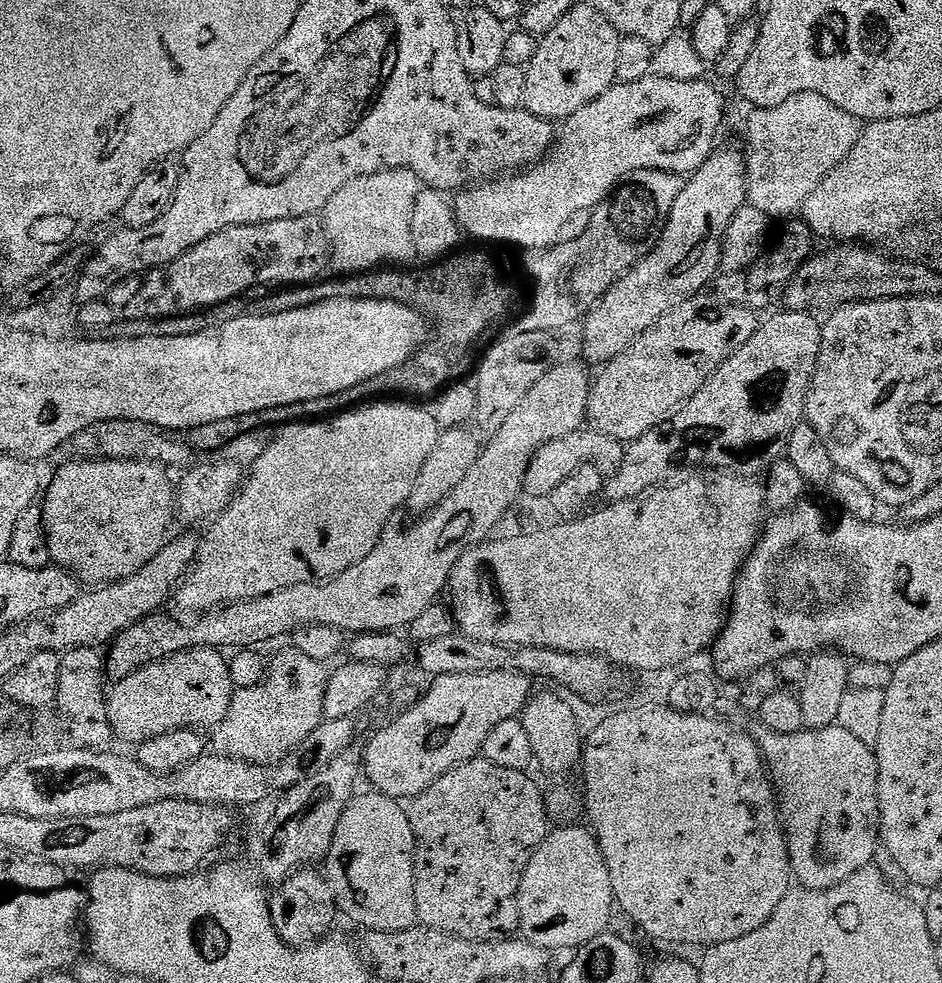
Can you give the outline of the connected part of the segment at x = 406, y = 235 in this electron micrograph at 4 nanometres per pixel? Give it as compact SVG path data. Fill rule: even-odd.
M393 168L390 172L379 172L378 174L370 174L362 178L354 178L350 182L346 182L346 186L342 186L342 190L338 190L338 194L334 194L334 198L330 198L330 202L326 205L322 213L322 223L325 232L328 234L328 243L330 245L330 268L336 274L359 274L369 270L379 269L381 266L388 266L391 260L404 260L407 256L413 255L412 235L410 234L410 220L414 214L414 202L418 198L418 194L422 191L422 185L419 178L410 170L405 168Z

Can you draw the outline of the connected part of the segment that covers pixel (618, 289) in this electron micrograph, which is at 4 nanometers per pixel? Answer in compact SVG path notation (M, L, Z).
M717 147L709 155L707 162L698 171L691 173L682 194L678 194L678 202L674 202L674 210L670 210L670 218L654 250L650 255L640 259L632 267L631 272L620 277L616 285L602 297L599 304L584 317L582 329L584 328L585 358L583 359L589 365L603 366L618 358L618 354L622 354L622 350L629 348L643 332L650 330L650 326L654 326L658 318L674 310L674 306L682 306L682 302L686 302L691 296L701 295L707 289L704 287L708 283L711 285L717 279L716 272L721 271L720 243L724 241L724 235L734 214L738 214L738 210L745 207L748 199L748 166L745 153L735 152L732 148L719 148Z

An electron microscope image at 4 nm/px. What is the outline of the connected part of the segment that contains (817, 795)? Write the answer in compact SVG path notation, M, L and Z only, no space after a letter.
M838 726L809 728L781 736L765 727L759 731L754 739L778 797L778 811L788 842L788 860L792 864L795 883L801 889L821 892L846 882L846 878L869 867L876 856L876 848L878 852L880 838L875 751L866 742L854 738L850 730Z

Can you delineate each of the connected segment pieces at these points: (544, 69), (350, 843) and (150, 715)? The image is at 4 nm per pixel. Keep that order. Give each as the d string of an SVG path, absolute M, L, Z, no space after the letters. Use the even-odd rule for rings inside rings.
M581 2L550 30L537 43L534 58L526 66L526 98L524 99L524 108L530 114L534 114L543 120L553 122L563 122L568 120L582 106L594 102L606 90L610 90L612 85L617 83L616 71L618 70L618 46L622 37L617 32L616 27L610 23L591 2Z
M371 794L372 796L357 795L353 798L346 810L342 814L342 822L338 822L338 830L334 830L334 842L328 851L328 859L323 861L322 872L326 877L330 890L336 899L337 909L341 913L344 912L356 924L361 924L361 929L369 932L397 932L398 930L406 930L413 927L417 923L416 918L416 899L414 898L414 886L416 885L416 839L412 833L412 822L407 811L404 812L399 803L391 800L389 796L382 796L379 794Z
M190 648L186 652L178 652L175 656L167 656L165 660L148 664L130 674L125 680L115 681L116 688L107 693L108 721L113 733L120 736L131 746L145 744L159 736L167 736L169 732L181 730L215 729L226 718L230 710L230 702L234 695L228 660L223 651L214 648Z

